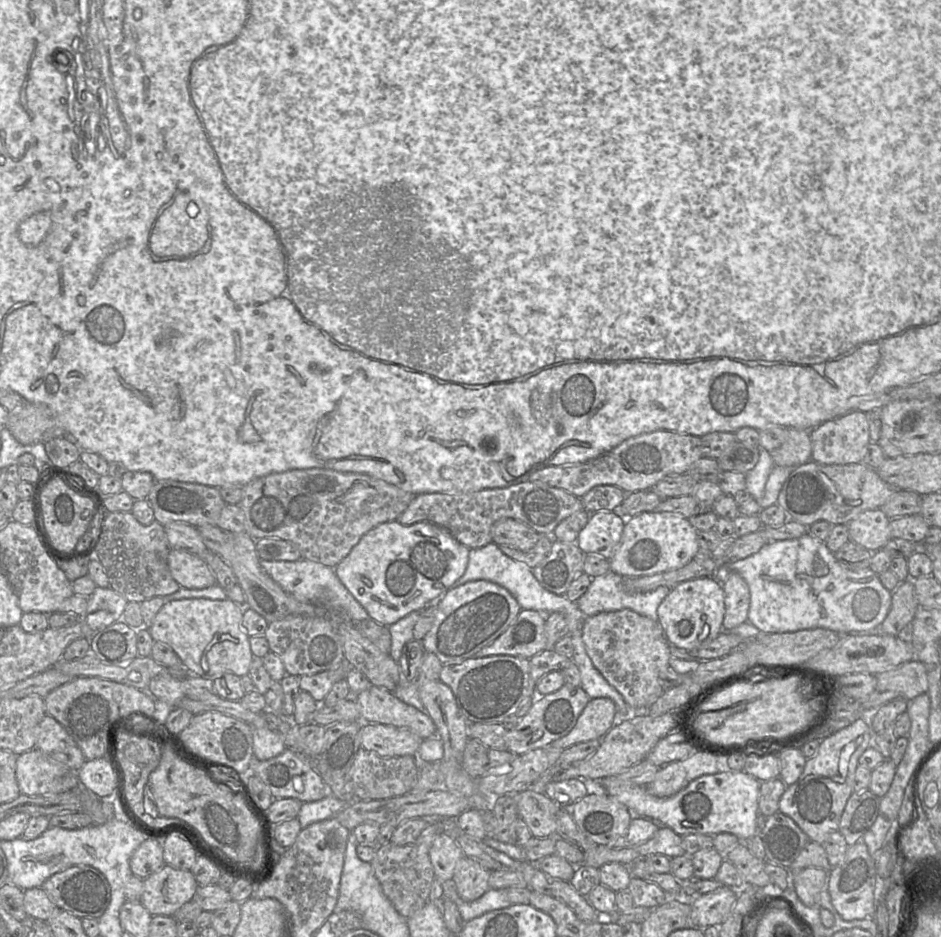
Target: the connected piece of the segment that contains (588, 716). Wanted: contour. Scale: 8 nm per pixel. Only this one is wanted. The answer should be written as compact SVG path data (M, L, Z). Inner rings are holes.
M590 699L573 729L567 735L549 745L564 750L581 742L601 740L615 725L616 712L615 703L611 699Z

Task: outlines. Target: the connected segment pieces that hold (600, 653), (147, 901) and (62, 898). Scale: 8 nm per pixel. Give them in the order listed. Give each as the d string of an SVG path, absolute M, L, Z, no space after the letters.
M630 609L600 612L585 618L582 639L594 667L635 710L648 710L664 693L659 673L669 666L671 645L663 629L649 617Z
M164 864L144 879L141 903L152 916L173 916L180 907L192 900L198 886L191 870Z
M79 864L50 876L40 886L60 909L79 918L99 918L111 901L111 887L105 875L98 869Z

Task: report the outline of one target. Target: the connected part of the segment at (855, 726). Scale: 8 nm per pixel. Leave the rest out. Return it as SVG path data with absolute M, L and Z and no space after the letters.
M862 719L821 740L816 754L806 760L798 781L787 786L779 801L779 812L789 816L810 841L824 843L833 832L839 830L846 803L854 793L858 759L871 746L871 729Z

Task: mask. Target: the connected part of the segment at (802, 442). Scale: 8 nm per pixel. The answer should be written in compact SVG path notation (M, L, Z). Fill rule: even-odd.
M789 428L786 440L770 453L776 466L795 468L810 461L812 446L809 431Z

